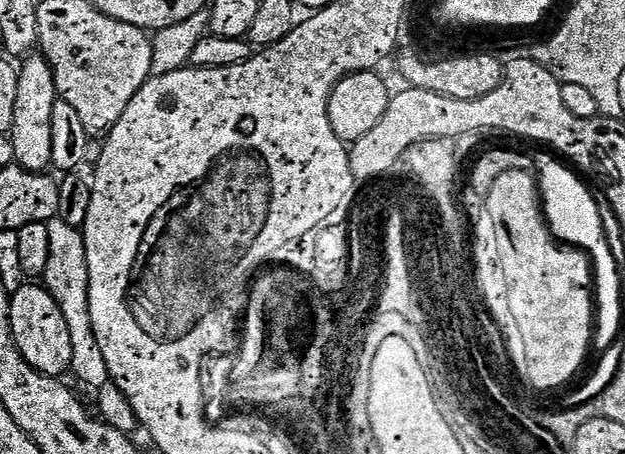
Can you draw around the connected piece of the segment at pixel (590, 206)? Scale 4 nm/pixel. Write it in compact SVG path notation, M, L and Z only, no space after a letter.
M541 155L537 159L541 203L548 228L564 244L579 248L593 257L601 254L603 251L603 221L599 207L591 195L592 190L585 187L586 182L574 170L555 163L554 156L549 155Z

